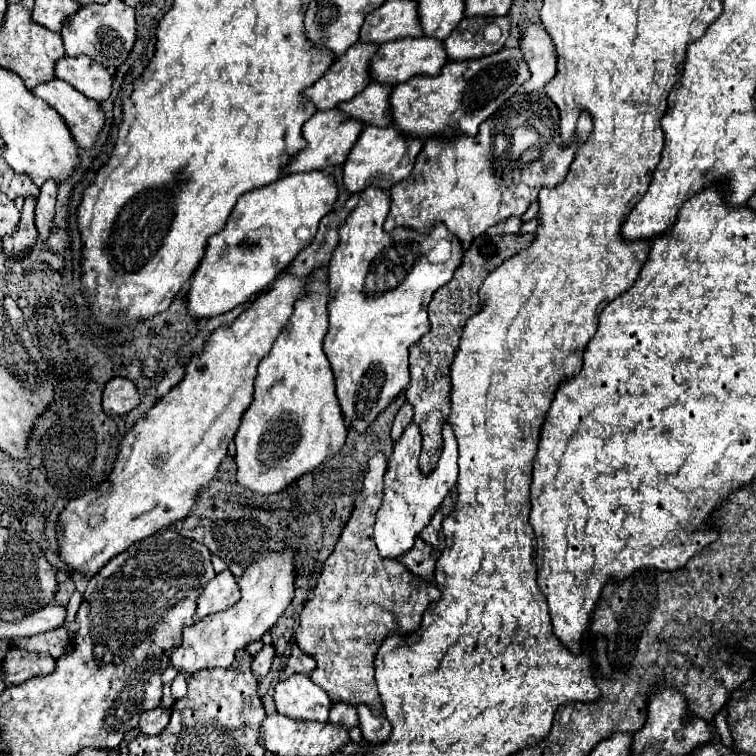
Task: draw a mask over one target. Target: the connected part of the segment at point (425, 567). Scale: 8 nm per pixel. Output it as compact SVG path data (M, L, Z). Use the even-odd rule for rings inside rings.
M415 538L415 544L409 552L405 552L403 556L399 556L399 562L413 574L431 580L433 576L433 568L435 568L435 556L433 556L435 548L427 542L423 542L421 538Z

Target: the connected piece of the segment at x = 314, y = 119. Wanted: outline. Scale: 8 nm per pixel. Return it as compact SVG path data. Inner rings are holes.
M337 108L325 110L325 112L315 112L305 124L303 124L303 138L307 146L299 150L281 170L283 174L295 174L295 172L309 172L309 170L327 170L333 166L339 166L345 162L351 146L355 144L357 136L361 134L363 124L349 120L345 114L341 114Z

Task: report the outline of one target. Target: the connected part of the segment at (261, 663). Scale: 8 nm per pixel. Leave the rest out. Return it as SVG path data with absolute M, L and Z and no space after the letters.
M263 646L263 650L253 658L253 662L251 662L251 672L253 672L253 676L257 678L257 680L261 680L261 678L265 678L267 676L267 672L269 672L269 668L271 668L271 660L273 660L273 646Z

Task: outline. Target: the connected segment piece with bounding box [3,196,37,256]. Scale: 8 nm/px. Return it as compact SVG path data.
M27 196L25 206L21 210L21 220L19 220L19 228L15 230L15 236L5 236L3 238L3 250L9 256L21 254L25 250L29 250L35 240L37 240L37 230L33 224L33 208L35 208L35 198Z

